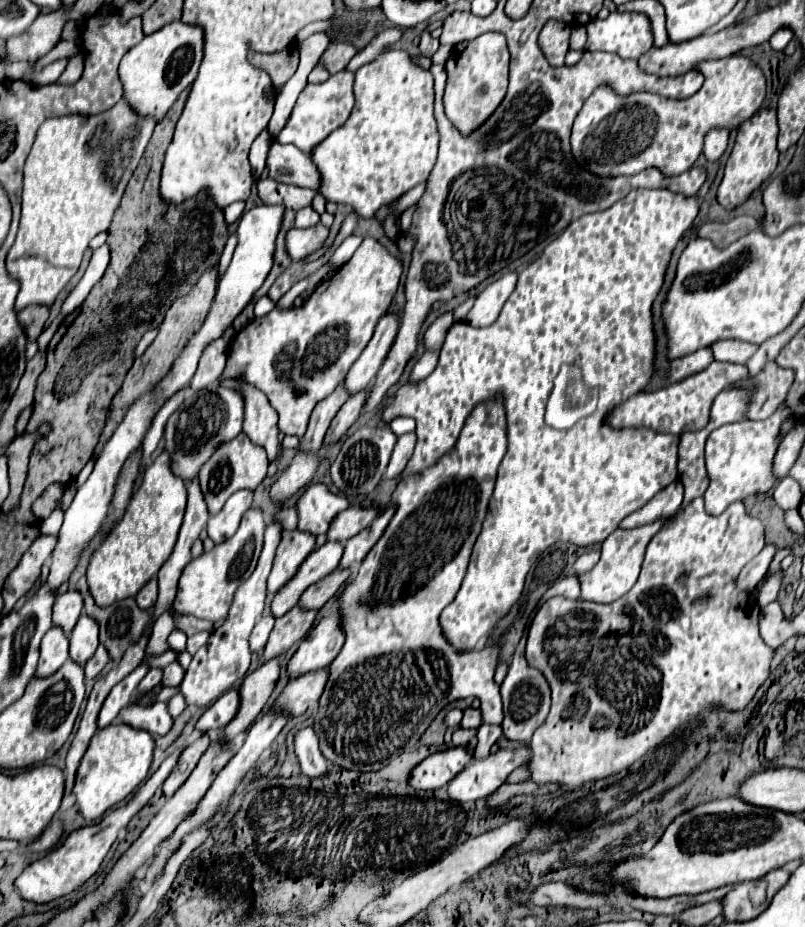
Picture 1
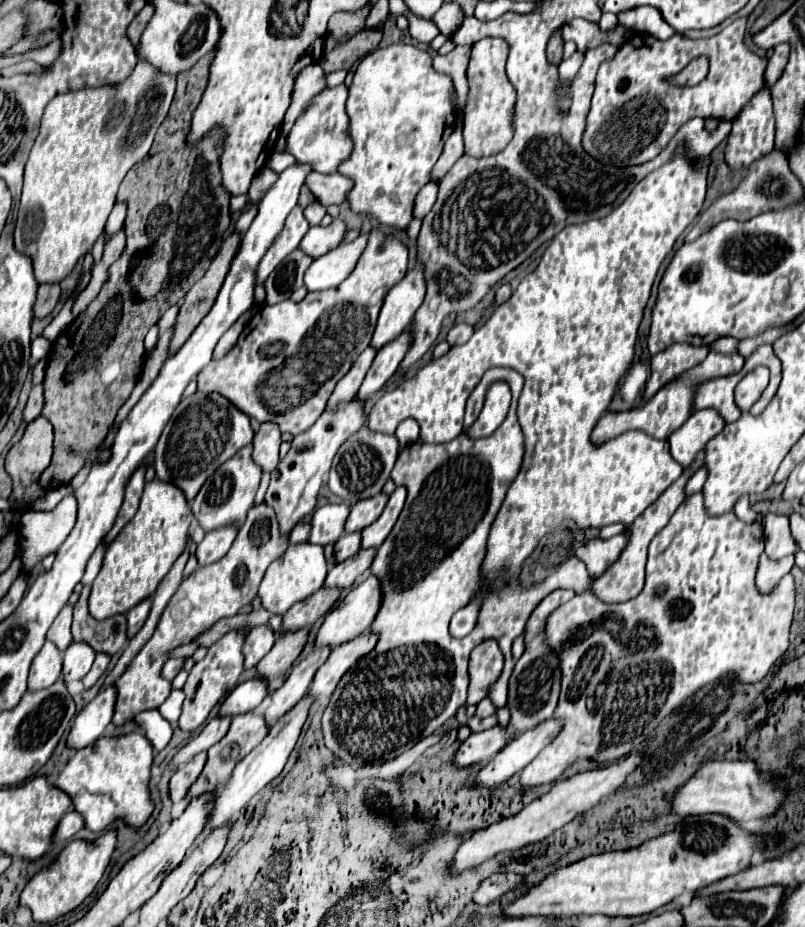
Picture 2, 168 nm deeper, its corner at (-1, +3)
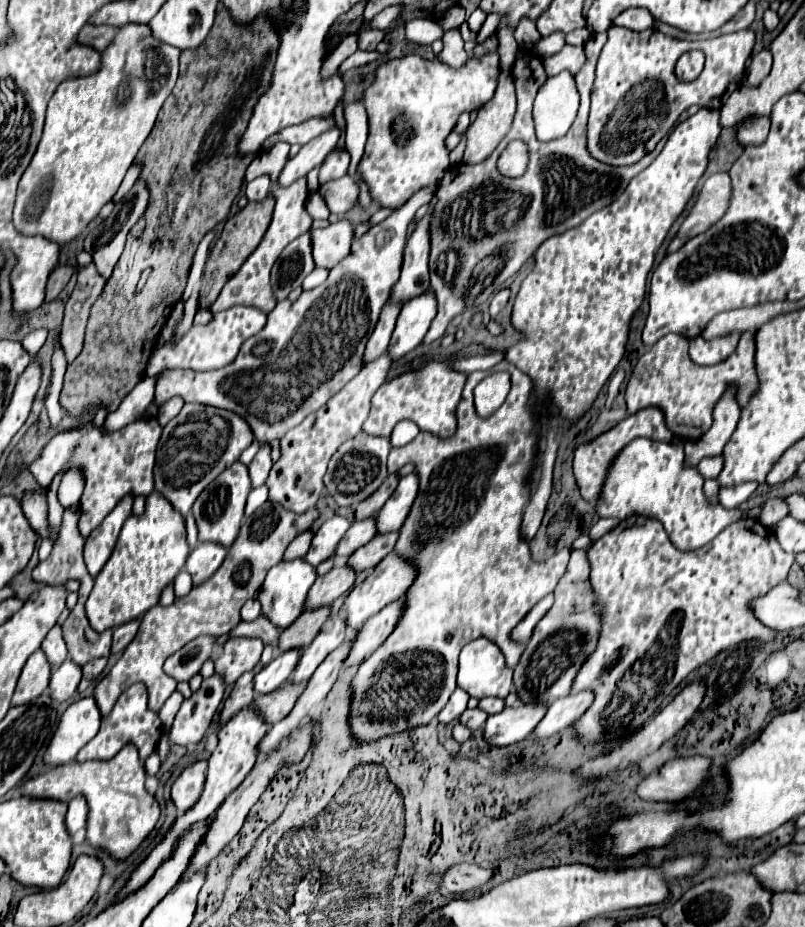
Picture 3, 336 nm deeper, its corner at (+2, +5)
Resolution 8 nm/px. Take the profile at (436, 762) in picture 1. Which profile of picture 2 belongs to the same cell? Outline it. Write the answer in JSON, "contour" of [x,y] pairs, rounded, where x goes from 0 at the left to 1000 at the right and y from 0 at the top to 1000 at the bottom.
{"contour":[[[617,780],[615,784],[610,784],[605,789],[598,789],[598,791],[588,791],[580,799],[575,799],[573,806],[568,808],[565,817],[563,817],[563,823],[578,827],[578,825],[607,821],[632,799],[635,799],[635,793],[630,793],[630,786]]]}

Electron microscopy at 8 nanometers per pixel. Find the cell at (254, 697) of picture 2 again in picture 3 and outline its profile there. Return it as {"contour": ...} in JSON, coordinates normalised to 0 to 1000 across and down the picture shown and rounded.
{"contour":[[[363,700],[363,702],[355,702],[350,707],[340,709],[330,720],[325,720],[325,724],[318,726],[316,745],[320,750],[330,750],[330,748],[350,741],[360,732],[360,728],[370,715],[370,707],[373,707],[370,700]]]}

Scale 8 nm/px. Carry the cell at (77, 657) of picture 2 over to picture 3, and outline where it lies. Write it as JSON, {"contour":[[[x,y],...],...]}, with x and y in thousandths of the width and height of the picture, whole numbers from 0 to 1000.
{"contour":[[[82,711],[75,720],[65,724],[62,752],[72,758],[92,752],[99,732],[102,732],[102,720],[94,717],[89,711]]]}

